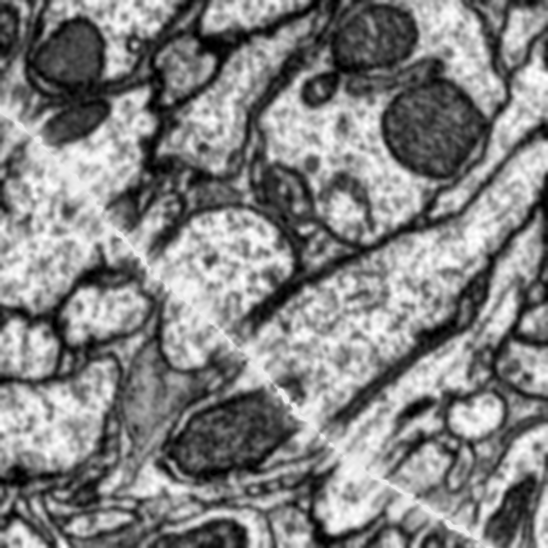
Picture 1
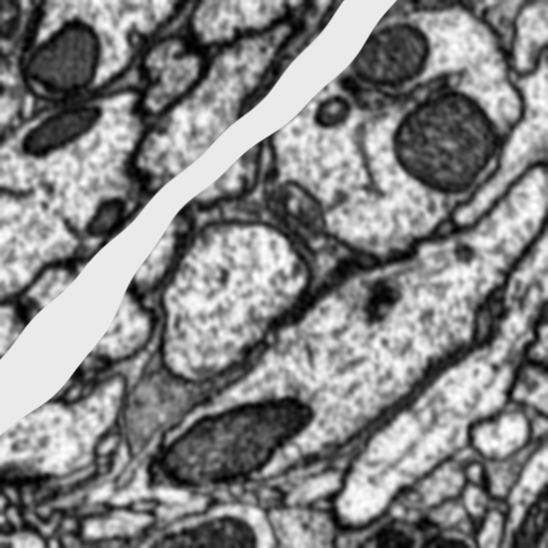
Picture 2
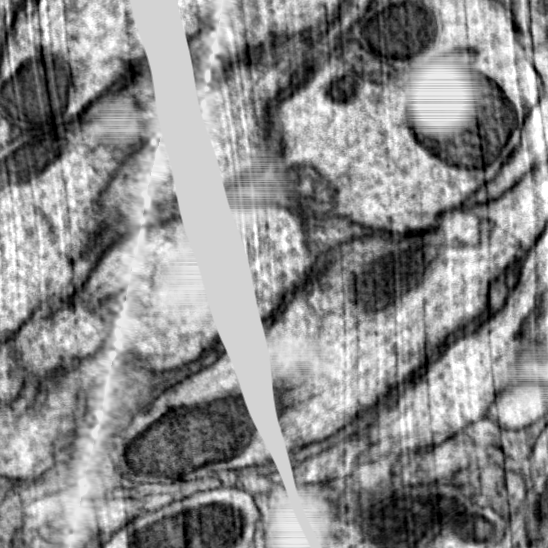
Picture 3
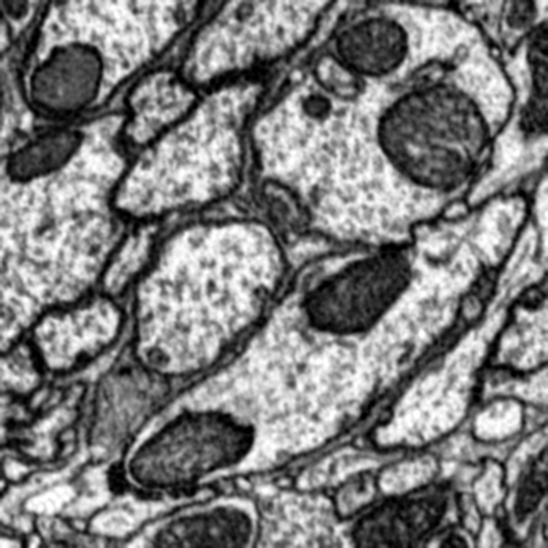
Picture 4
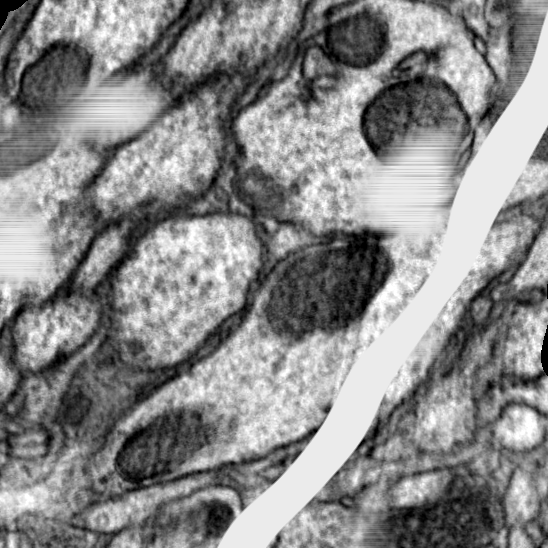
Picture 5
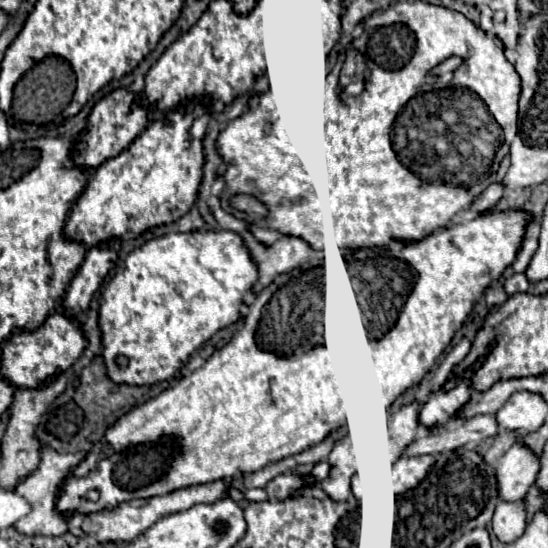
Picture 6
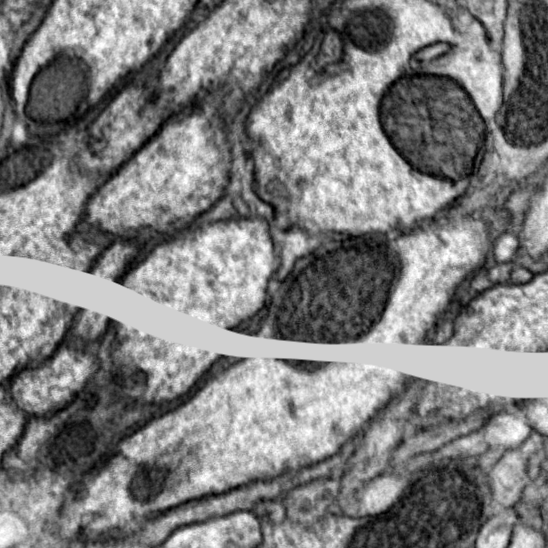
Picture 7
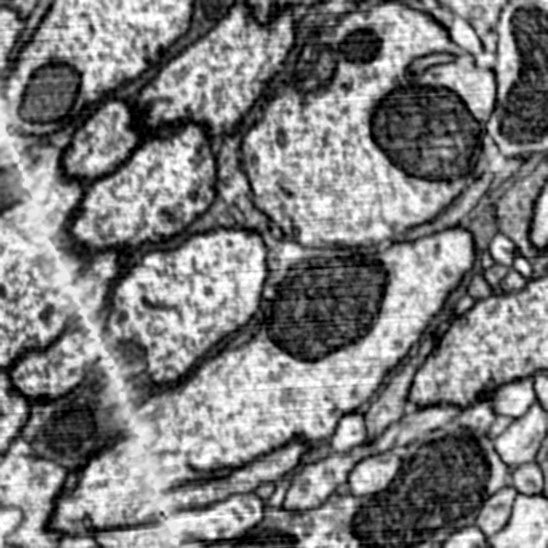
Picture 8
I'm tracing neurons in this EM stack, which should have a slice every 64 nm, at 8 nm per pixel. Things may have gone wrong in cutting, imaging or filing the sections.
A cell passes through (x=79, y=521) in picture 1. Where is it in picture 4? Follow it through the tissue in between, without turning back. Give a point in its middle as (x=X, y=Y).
(x=128, y=513)

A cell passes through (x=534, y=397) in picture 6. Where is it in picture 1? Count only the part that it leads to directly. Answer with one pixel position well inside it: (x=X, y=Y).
(x=475, y=418)

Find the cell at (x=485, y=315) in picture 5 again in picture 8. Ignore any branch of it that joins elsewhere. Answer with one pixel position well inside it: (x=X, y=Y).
(x=478, y=288)

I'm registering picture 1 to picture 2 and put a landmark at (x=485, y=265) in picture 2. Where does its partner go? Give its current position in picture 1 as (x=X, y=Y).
(x=467, y=249)

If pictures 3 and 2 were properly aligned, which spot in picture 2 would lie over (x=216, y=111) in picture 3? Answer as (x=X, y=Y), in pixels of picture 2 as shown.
(x=191, y=115)

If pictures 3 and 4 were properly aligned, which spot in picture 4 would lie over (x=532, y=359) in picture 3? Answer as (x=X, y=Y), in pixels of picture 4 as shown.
(x=507, y=374)

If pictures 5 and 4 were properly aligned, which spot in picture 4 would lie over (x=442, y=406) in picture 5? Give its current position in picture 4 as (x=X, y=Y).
(x=428, y=397)

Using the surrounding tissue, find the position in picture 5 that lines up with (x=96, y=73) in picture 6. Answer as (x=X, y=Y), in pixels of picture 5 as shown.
(x=104, y=65)

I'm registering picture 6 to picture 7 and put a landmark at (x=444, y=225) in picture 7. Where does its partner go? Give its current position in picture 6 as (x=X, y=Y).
(x=460, y=232)

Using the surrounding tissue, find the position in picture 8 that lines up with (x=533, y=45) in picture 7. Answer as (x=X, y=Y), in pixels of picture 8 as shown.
(x=528, y=50)

